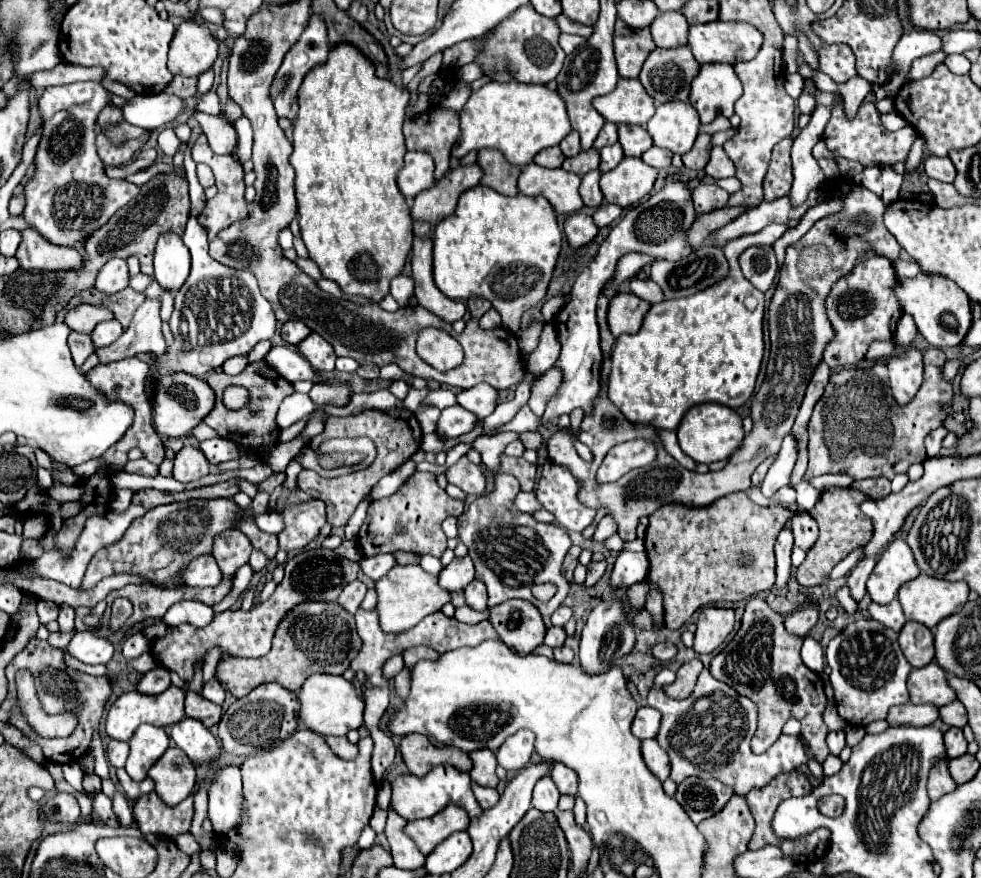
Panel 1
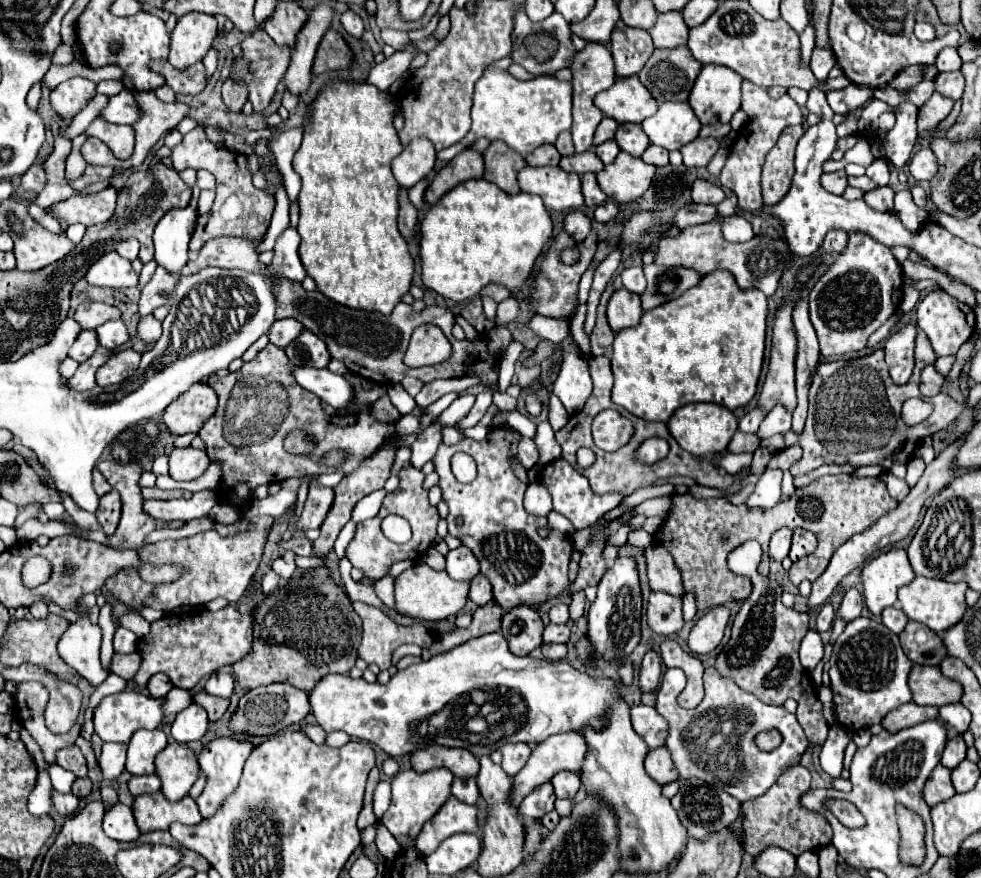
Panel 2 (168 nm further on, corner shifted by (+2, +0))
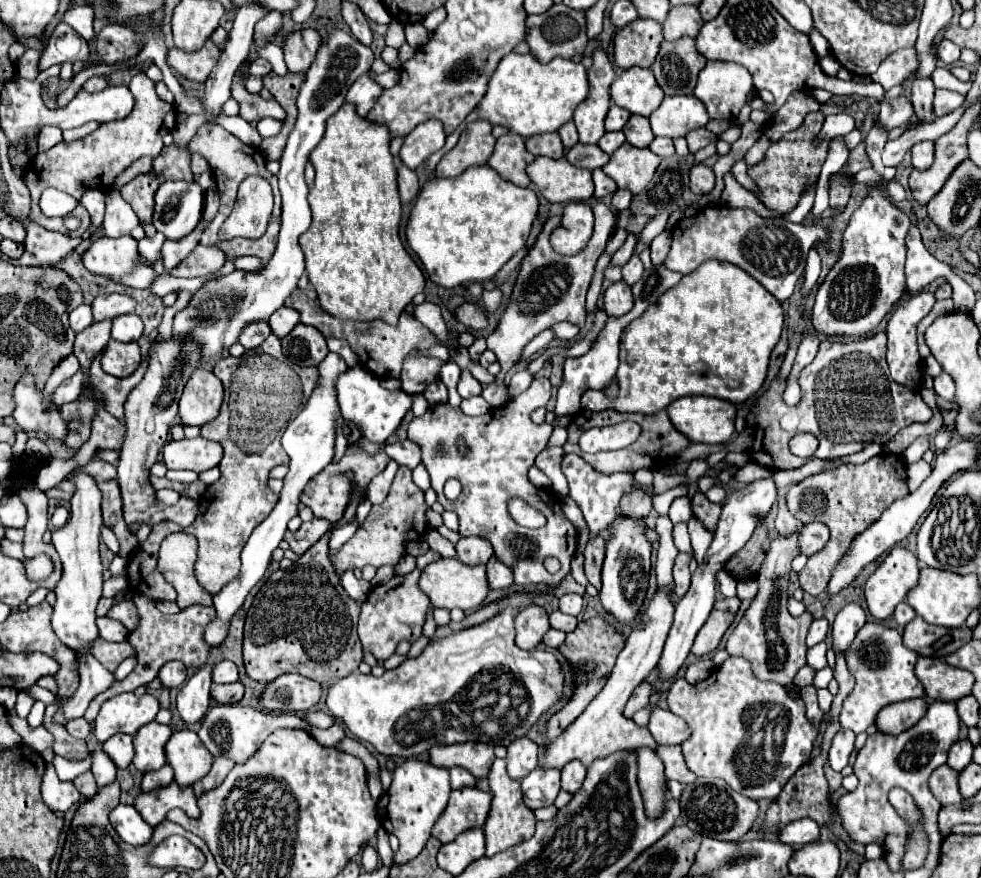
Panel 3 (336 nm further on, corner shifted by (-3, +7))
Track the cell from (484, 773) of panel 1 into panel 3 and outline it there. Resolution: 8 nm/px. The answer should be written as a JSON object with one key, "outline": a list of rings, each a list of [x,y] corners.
{"outline":[[[505,759],[493,761],[493,767],[491,767],[487,779],[489,779],[493,801],[491,801],[491,811],[489,811],[489,817],[487,817],[483,831],[485,831],[485,839],[487,839],[487,857],[493,857],[501,851],[507,851],[509,847],[515,847],[517,843],[523,843],[525,839],[531,839],[533,833],[535,833],[537,819],[535,819],[533,811],[521,799],[519,781],[515,781],[507,775]]]}

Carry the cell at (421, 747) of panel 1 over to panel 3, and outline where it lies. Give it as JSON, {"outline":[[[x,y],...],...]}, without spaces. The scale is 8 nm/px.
{"outline":[[[455,743],[455,745],[437,745],[429,749],[429,763],[437,767],[463,767],[477,779],[487,777],[493,763],[493,745],[487,743]]]}

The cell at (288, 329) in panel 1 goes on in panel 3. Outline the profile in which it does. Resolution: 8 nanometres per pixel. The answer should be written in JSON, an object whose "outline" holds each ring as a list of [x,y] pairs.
{"outline":[[[279,307],[273,313],[273,317],[269,317],[269,327],[279,339],[289,335],[297,323],[299,323],[299,313],[291,307]]]}

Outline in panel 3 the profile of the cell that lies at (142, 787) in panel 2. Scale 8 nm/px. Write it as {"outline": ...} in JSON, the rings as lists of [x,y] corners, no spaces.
{"outline":[[[163,765],[157,771],[147,771],[143,773],[143,781],[141,781],[141,791],[153,791],[159,787],[165,787],[173,781],[173,769],[171,765]]]}

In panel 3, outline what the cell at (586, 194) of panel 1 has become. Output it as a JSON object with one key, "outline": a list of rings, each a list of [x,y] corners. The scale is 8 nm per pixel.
{"outline":[[[601,169],[593,171],[593,181],[595,181],[595,197],[603,199],[605,195],[613,195],[613,191],[617,191],[617,185],[611,177],[607,177]]]}

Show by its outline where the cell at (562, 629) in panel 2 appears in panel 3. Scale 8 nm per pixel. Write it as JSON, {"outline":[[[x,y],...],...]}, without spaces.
{"outline":[[[553,611],[553,613],[549,615],[549,619],[551,619],[551,627],[553,627],[553,629],[565,631],[565,633],[569,633],[569,631],[573,631],[573,629],[577,627],[577,619],[571,617],[571,615],[565,615],[565,613],[561,613],[561,611]]]}

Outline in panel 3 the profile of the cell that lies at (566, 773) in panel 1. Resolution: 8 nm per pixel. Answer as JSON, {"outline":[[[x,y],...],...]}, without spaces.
{"outline":[[[569,761],[561,769],[561,789],[567,793],[575,793],[583,785],[585,773],[587,773],[587,769],[583,767],[581,761]]]}

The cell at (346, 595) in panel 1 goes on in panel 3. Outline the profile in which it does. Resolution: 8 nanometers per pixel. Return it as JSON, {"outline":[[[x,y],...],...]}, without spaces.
{"outline":[[[391,459],[389,465],[387,465],[387,469],[381,471],[381,473],[369,483],[369,487],[367,487],[367,499],[369,499],[371,503],[381,503],[381,501],[387,497],[389,485],[391,485],[397,469],[399,469],[397,463],[393,463],[393,459]]]}

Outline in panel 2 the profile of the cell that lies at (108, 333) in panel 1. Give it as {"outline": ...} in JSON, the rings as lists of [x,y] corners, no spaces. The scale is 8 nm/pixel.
{"outline":[[[110,320],[110,322],[102,324],[102,326],[98,326],[96,332],[98,332],[100,344],[104,348],[110,348],[110,350],[114,350],[114,348],[118,348],[118,346],[122,346],[122,344],[126,344],[130,340],[130,334],[128,334],[122,320]]]}

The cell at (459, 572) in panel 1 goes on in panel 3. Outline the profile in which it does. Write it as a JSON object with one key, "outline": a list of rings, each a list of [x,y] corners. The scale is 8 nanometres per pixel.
{"outline":[[[461,537],[457,547],[457,559],[465,565],[485,565],[493,557],[493,547],[481,537]]]}

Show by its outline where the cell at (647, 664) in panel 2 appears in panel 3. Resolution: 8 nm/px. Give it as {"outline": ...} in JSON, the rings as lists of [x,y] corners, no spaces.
{"outline":[[[645,681],[633,691],[633,695],[631,695],[631,699],[629,699],[627,707],[625,707],[625,717],[633,717],[633,713],[643,709],[649,703],[649,697],[651,697],[651,683]]]}

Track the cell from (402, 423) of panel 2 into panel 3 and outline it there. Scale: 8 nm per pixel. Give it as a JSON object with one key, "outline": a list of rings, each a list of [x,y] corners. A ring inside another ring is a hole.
{"outline":[[[535,377],[531,387],[503,409],[491,409],[481,417],[467,417],[461,413],[461,409],[451,409],[449,403],[431,405],[421,417],[413,417],[407,427],[409,439],[421,445],[423,463],[431,475],[431,487],[437,491],[437,501],[445,509],[451,509],[459,515],[461,537],[477,535],[493,545],[495,557],[487,563],[487,583],[491,591],[507,589],[513,583],[513,577],[517,585],[559,583],[569,573],[569,563],[577,551],[577,539],[567,537],[569,533],[577,533],[577,529],[563,515],[561,503],[551,495],[551,491],[547,493],[537,489],[527,477],[527,469],[535,463],[539,451],[545,449],[547,439],[554,430],[552,424],[535,424],[531,421],[531,413],[537,407],[545,407],[549,397],[549,379]],[[459,435],[465,437],[471,449],[467,457],[457,453],[455,439]],[[451,477],[459,479],[463,485],[463,493],[455,501],[449,501],[443,495],[443,485]],[[513,497],[521,497],[525,503],[541,511],[547,517],[547,525],[543,529],[527,529],[517,525],[507,511],[507,503]],[[547,557],[557,557],[561,561],[561,571],[551,575],[543,567]]]}

